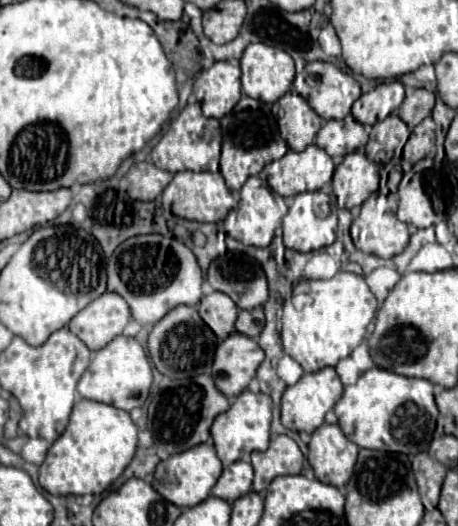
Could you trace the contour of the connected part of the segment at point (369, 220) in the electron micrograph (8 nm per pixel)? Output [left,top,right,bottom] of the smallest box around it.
[350,193,410,259]

